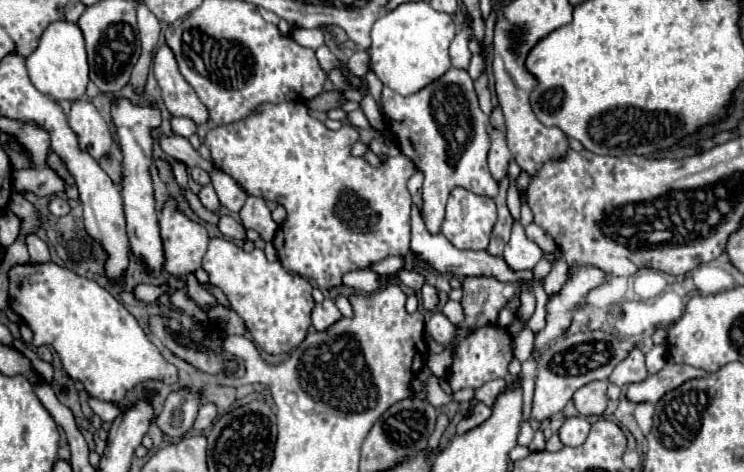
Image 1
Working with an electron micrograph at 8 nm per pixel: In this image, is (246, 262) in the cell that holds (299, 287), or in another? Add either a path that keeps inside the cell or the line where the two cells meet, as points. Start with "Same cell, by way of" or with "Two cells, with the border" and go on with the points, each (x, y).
Same cell, by way of (290, 286), (278, 295), (256, 292)

